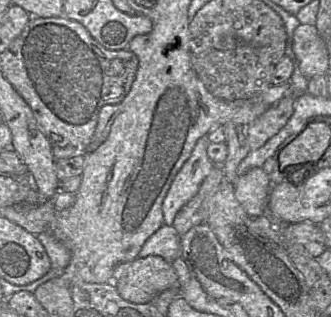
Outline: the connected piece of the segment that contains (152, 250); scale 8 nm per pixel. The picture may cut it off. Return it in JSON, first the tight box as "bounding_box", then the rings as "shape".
{"bounding_box":[138,224,182,263],"shape":[[[163,224],[142,246],[138,257],[160,256],[168,263],[182,256],[180,236],[173,225]]]}

